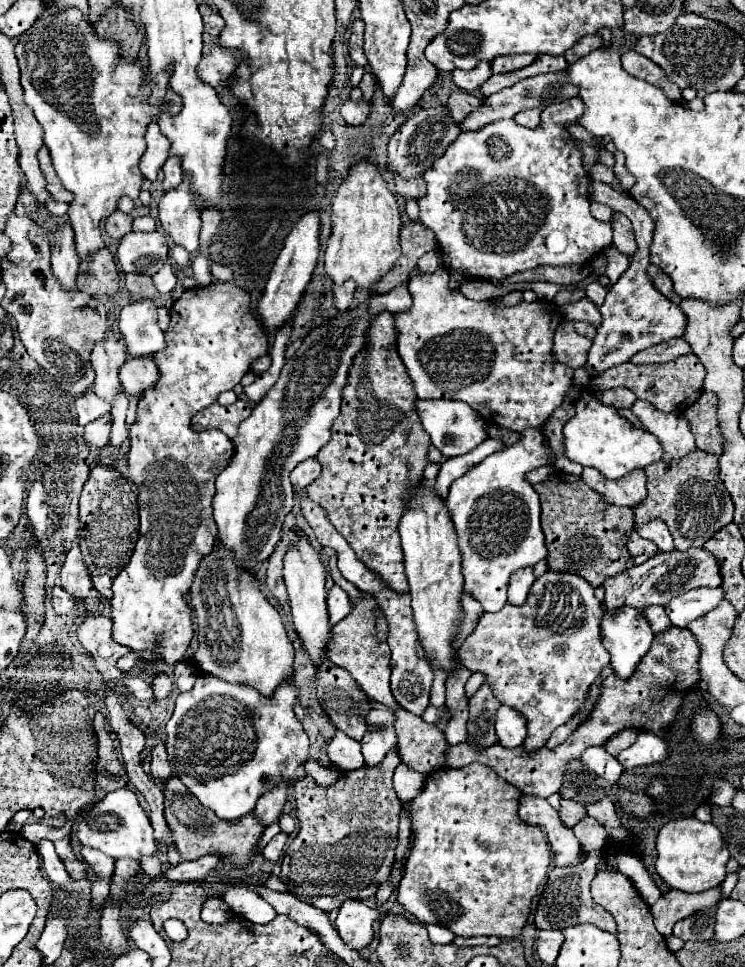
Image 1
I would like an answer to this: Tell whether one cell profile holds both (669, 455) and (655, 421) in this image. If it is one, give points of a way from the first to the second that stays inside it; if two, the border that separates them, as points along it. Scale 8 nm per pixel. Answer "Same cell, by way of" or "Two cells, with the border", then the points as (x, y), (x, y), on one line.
Same cell, by way of (668, 437)

